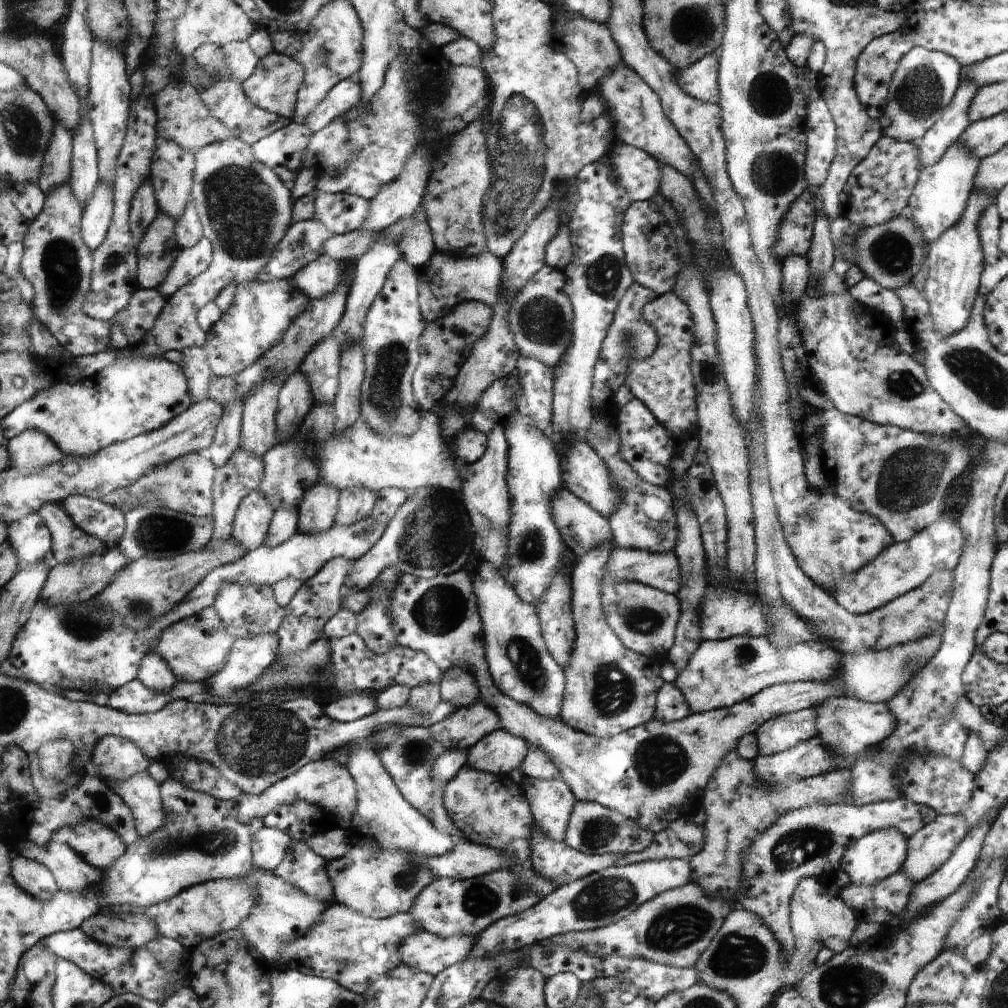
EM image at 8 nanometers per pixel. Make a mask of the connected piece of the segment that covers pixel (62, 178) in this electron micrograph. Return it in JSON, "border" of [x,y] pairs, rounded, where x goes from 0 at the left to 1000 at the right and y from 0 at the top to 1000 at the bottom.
{"border":[[[58,120],[55,136],[52,137],[52,145],[47,153],[48,165],[44,165],[44,177],[40,181],[44,188],[52,188],[58,183],[63,185],[63,181],[70,181],[73,152],[73,131]]]}

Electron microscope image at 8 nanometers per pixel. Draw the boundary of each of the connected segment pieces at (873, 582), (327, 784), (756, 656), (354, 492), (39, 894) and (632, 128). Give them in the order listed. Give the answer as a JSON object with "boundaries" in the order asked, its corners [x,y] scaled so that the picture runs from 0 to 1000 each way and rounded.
{"boundaries":[[[[942,514],[925,518],[919,525],[909,529],[903,537],[886,537],[867,557],[841,568],[828,593],[833,601],[840,603],[845,609],[864,608],[888,593],[911,584],[925,569],[932,568],[933,565],[946,564],[951,560],[956,540],[958,536],[954,532],[954,524]]],[[[325,750],[302,759],[296,767],[273,776],[268,783],[260,788],[249,789],[240,786],[238,792],[234,796],[226,796],[226,800],[230,802],[232,810],[238,812],[238,815],[246,817],[250,812],[264,810],[276,798],[280,800],[290,798],[290,796],[306,796],[316,804],[325,804],[325,806],[333,808],[335,812],[339,810],[339,812],[349,812],[350,813],[355,802],[355,785],[353,784],[352,773],[349,772],[348,765],[345,764],[340,754],[335,755],[332,750]]],[[[728,631],[712,636],[698,636],[690,645],[681,665],[675,665],[670,679],[677,686],[687,707],[724,702],[741,695],[755,685],[792,676],[821,677],[829,673],[835,648],[816,635],[791,637],[786,643],[774,643],[763,634]]],[[[352,482],[338,485],[336,488],[336,510],[334,519],[341,524],[351,522],[372,504],[376,490],[365,486],[364,482]]],[[[16,851],[15,869],[20,879],[36,891],[52,891],[60,881],[54,867],[40,855],[28,851]]],[[[618,63],[613,68],[607,69],[607,73],[599,76],[593,85],[602,104],[601,109],[610,119],[614,141],[642,150],[656,163],[667,165],[684,178],[695,172],[693,161],[686,146],[682,144],[673,127],[663,119],[658,109],[657,98],[642,81],[639,81],[636,74]]]]}

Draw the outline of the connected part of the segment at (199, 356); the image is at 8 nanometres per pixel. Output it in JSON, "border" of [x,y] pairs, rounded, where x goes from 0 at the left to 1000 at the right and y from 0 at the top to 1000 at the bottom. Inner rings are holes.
{"border":[[[190,345],[185,347],[185,371],[187,377],[190,379],[189,393],[194,395],[193,400],[208,397],[208,379],[211,375],[212,367],[204,359],[204,347],[202,345]]]}

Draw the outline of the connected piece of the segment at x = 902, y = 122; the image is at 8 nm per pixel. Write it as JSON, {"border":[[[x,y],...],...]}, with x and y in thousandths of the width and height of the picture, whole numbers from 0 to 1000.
{"border":[[[909,46],[893,58],[891,69],[881,84],[881,101],[872,117],[877,134],[897,141],[908,141],[937,115],[955,79],[955,63],[938,52]]]}

